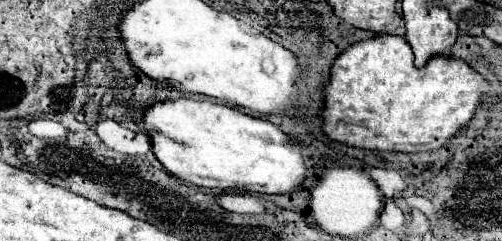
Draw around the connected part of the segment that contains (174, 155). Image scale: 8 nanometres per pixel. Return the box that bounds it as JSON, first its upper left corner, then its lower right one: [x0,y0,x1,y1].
[145,97,307,193]

